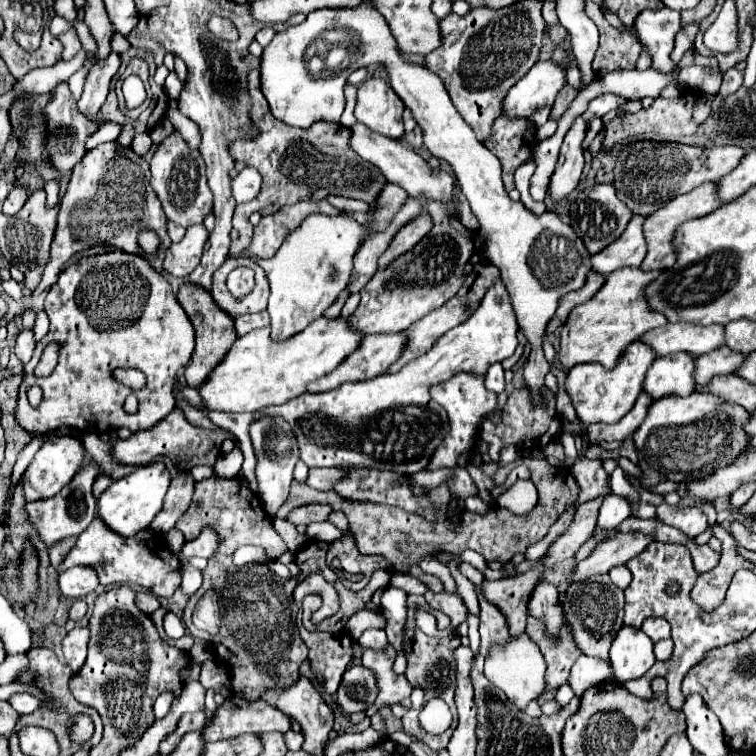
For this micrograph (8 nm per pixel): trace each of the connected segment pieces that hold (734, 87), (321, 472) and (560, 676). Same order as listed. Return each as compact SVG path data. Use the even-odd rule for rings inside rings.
M735 68L727 70L718 94L726 98L738 91L743 83L743 75L743 72Z
M330 467L330 469L310 469L308 471L308 479L306 479L306 485L316 489L316 491L328 491L332 489L332 485L336 483L338 477L344 475L344 469L342 467Z
M528 615L526 633L530 635L530 639L534 639L534 643L538 643L538 647L544 655L544 661L548 665L544 693L556 691L560 685L568 683L570 667L582 655L582 651L578 651L578 645L574 643L574 635L570 631L570 625L564 621L558 635L550 637L546 631L544 619Z

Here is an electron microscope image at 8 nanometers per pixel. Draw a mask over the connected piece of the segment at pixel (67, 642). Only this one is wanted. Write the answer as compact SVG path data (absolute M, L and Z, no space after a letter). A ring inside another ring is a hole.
M74 627L64 639L62 639L62 653L66 663L74 669L80 671L80 667L86 661L86 645L88 645L90 629L88 627Z

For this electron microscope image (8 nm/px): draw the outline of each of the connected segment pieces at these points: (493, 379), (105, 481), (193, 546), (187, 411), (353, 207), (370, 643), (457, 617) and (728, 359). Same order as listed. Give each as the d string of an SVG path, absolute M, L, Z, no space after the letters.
M501 363L491 365L485 374L485 385L489 391L499 394L505 388L504 368Z
M100 475L100 477L94 481L94 487L92 487L94 497L100 497L100 493L104 493L112 483L114 483L114 479L112 479L110 475Z
M204 529L198 539L194 539L192 543L184 543L180 557L182 561L188 561L194 555L208 559L214 551L216 551L216 533L212 529Z
M176 399L176 406L184 411L184 415L188 422L194 426L206 427L206 429L214 429L212 421L206 417L201 411L195 409L186 401Z
M328 195L326 197L336 209L340 209L340 211L348 211L348 213L354 213L354 211L366 211L368 209L368 205L366 203L362 203L362 201L354 201L354 199L346 199L346 197L338 197L338 195Z
M366 629L360 635L358 643L362 647L370 647L370 649L384 649L386 643L388 643L388 639L386 639L386 633L382 629Z
M428 593L426 601L434 609L442 611L444 615L448 615L454 621L454 629L452 631L456 631L456 627L468 619L468 609L466 609L464 599L460 597L460 593L454 593L454 595L432 595L432 593Z
M726 345L696 357L696 383L706 387L710 377L720 373L734 373L742 363L746 355L738 355L738 351L730 351Z

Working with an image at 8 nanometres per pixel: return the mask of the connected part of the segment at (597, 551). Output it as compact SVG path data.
M620 533L606 537L594 547L594 551L584 561L576 565L576 569L570 575L570 583L578 583L582 579L602 575L616 565L624 565L628 559L636 557L650 541L654 539L642 533Z

